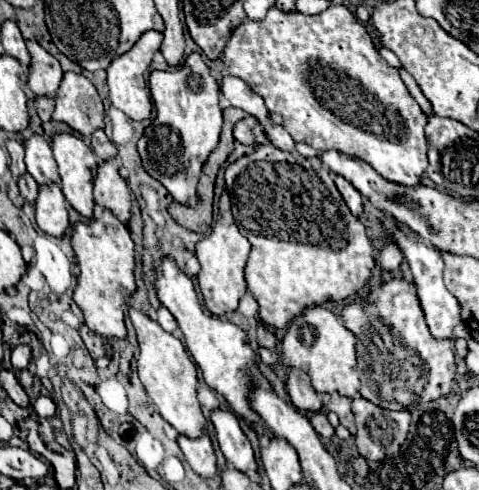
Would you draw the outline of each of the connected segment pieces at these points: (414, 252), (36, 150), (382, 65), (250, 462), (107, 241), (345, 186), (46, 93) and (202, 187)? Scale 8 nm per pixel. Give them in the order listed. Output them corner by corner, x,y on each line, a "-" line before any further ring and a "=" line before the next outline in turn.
397,227
387,229
387,239
395,241
401,247
401,251
403,251
407,263
409,263
411,275
413,275
415,283
419,285
419,301
423,305
423,313
427,317
427,325
431,329
431,335
435,339
451,337
453,327
461,323
461,315
459,315
459,303
457,303
457,299
447,291
447,287
443,283
443,259
439,255
439,251
433,249
433,247
429,247
429,245
425,245
425,243
419,243
415,239
411,239
403,231
399,231
=
33,135
23,145
25,145
25,163
27,163
29,175
39,185
51,185
51,183
59,185
61,183
59,181
59,169
55,165
51,145
39,135
=
331,5
329,9
321,11
319,15
303,15
299,11
279,11
277,7
271,7
267,17
261,19
261,21
251,21
251,19
245,19
237,29
233,29
233,35
231,39
227,41
225,45
225,51
223,51
223,63
227,67
227,71
235,77
241,77
245,79
251,89
255,93
259,93
263,99
265,99
265,105
271,113
279,113
283,117
283,127
287,129
287,133
293,137
293,141
303,141
303,143
309,143
311,147
315,147
317,151
327,151
327,149
337,149
345,155
351,155
351,157
357,157
357,159
363,159
367,161
381,177
385,177
387,181
393,181
393,183
399,183
403,187
417,187
421,183
421,177
425,175
427,171
427,135
425,135
425,125
427,125
427,115
421,111
421,107
417,105
417,101
409,95
405,83
401,81
399,77
399,71
395,67
391,67
381,55
379,51
375,49
373,41
371,41
371,35
369,31
365,29
365,25
345,7
345,5
=
217,409
211,413
211,423
217,431
219,447
221,447
223,455
227,457
227,461
243,473
257,473
259,465
255,459
255,451
253,451
247,435
243,433
237,417
231,411
=
103,211
101,217
95,217
91,223
77,223
73,233
71,233
71,243
75,249
75,259
79,265
79,277
77,277
77,287
73,293
75,303
83,309
85,323
89,325
91,331
111,339
125,339
127,337
127,327
125,327
125,303
127,299
137,291
135,285
135,243
131,239
131,233
127,225
123,225
111,211
=
337,175
335,177
335,183
337,183
337,189
339,189
339,193
343,195
343,199
345,199
345,203
349,205
349,209
351,209
351,213
355,213
357,217
363,213
363,203
361,203
361,193
345,179
345,177
341,177
341,175
=
27,41
27,49
31,53
31,69
29,69
29,89
39,97
55,97
57,89
63,81
61,63
47,53
37,41
=
227,107
223,111
223,131
221,131
221,141
217,149
209,155
201,179
199,179
199,203
195,207
185,207
173,201
169,205
171,217
181,225
187,227
195,233
209,233
211,221
213,221
213,189
215,189
215,177
219,173
219,167
227,161
227,157
233,151
233,127
245,119
247,113
237,107

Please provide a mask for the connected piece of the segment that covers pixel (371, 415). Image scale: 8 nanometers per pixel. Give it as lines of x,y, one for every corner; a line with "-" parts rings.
357,395
353,399
353,415
355,415
355,425
357,425
357,435
355,435
357,449
365,459
379,461
379,459
399,454
410,429
411,413
409,411
387,411
371,403
369,399

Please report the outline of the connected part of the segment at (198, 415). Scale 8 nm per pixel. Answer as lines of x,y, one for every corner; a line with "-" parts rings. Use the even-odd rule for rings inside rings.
129,307
129,317
137,331
141,355
137,359
139,379
143,381
147,395
151,397
153,405
161,413
165,421
169,421
181,435
187,437
201,437
207,433
207,417
201,411
201,403
197,399
197,365
189,357
185,345
167,333
157,321
149,319
145,313

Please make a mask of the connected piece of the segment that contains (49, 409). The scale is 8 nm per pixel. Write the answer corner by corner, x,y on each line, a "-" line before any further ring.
39,397
39,399
33,403
33,409
37,411
39,417
51,417
51,415
55,415
55,411
57,411
57,407
55,407
55,403
53,403
51,397

